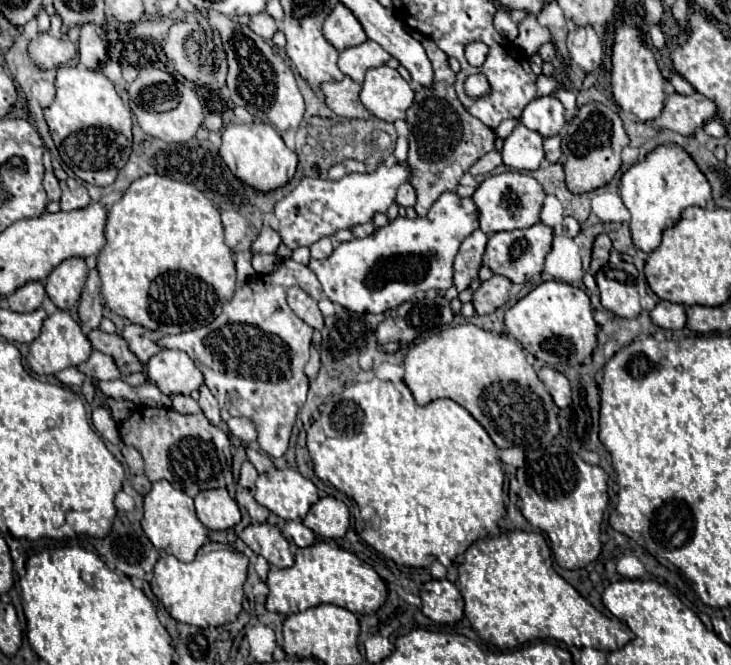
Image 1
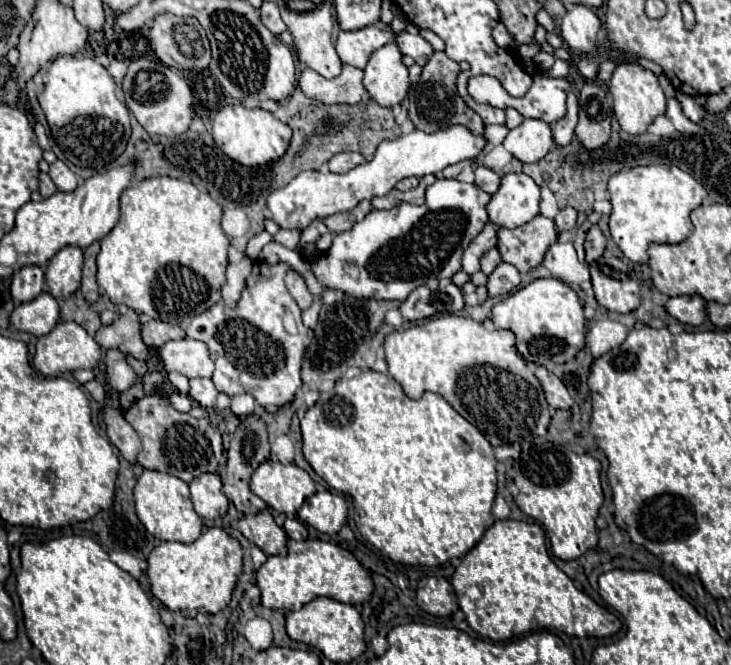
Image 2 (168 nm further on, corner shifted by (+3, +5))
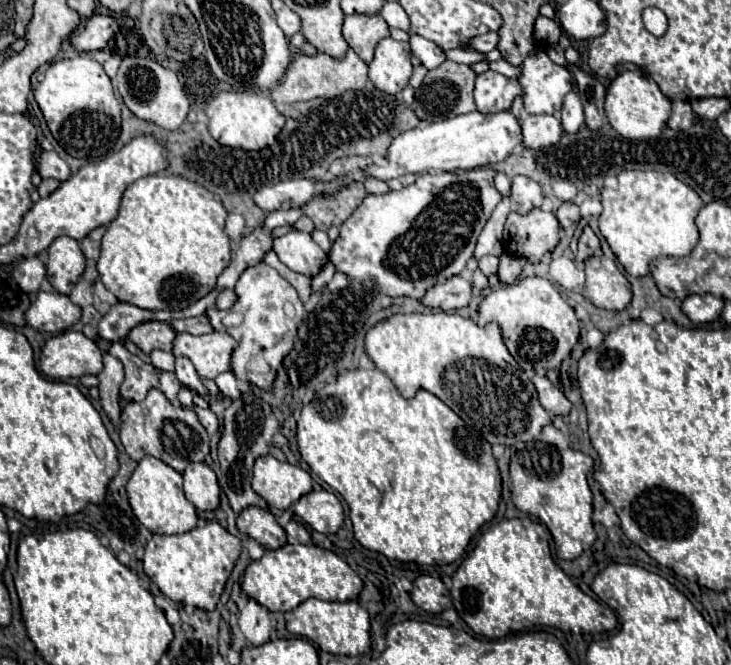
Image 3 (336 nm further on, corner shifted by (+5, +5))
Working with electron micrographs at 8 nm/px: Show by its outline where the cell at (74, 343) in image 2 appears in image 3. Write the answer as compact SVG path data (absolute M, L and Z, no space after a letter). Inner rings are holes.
M65 330L45 342L39 366L45 376L65 380L99 374L103 370L103 358L91 338L75 330Z

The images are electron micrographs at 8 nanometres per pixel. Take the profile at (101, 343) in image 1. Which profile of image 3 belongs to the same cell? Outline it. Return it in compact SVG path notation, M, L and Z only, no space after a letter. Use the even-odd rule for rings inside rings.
M145 322L143 326L131 330L127 338L133 340L145 354L151 354L151 350L155 348L171 352L175 330L167 322Z

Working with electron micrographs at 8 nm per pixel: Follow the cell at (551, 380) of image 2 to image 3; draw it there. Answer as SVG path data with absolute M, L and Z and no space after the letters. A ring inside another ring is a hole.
M535 376L535 378L533 378L533 384L535 384L535 388L537 388L541 406L543 406L549 414L563 414L563 416L565 416L565 414L571 412L573 404L565 398L565 394L563 394L559 388L555 388L555 386L549 382L549 378L545 378L545 376Z

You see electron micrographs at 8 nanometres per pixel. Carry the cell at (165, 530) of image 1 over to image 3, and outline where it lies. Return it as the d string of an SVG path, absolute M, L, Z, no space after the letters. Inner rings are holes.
M145 456L139 460L135 472L131 474L127 482L127 496L129 504L137 516L137 520L153 534L183 534L187 530L193 530L197 526L197 510L195 506L185 498L181 490L183 478L177 470L167 466L165 462Z

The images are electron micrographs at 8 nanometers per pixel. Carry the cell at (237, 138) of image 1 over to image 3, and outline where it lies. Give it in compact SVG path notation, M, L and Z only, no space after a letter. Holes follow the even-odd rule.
M219 92L209 99L207 116L209 116L209 134L223 142L223 146L235 146L243 150L261 150L269 146L279 130L283 128L285 116L275 108L269 94L263 92Z

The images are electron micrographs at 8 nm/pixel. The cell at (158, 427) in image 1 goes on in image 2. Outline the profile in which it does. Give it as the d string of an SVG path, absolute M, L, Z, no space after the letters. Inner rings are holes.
M145 396L125 412L125 420L141 438L143 448L137 460L143 468L173 474L187 484L201 474L217 474L223 460L223 440L219 426L211 418L193 418L169 406L163 398Z

